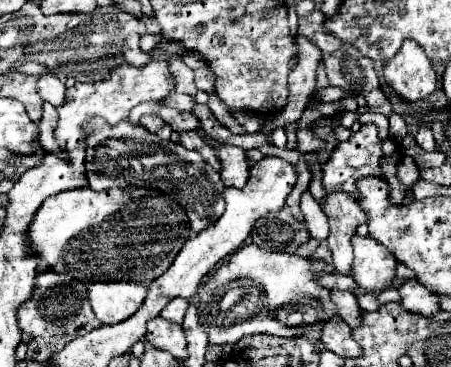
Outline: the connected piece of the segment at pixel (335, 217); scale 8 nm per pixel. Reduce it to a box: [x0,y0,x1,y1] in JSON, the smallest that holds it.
[322,191,366,275]

